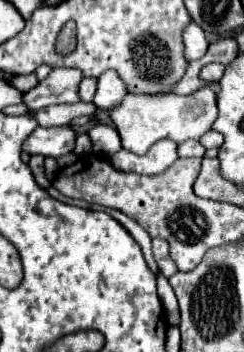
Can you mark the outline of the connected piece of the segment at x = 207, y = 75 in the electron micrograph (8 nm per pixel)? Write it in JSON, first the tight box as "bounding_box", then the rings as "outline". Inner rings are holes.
{"bounding_box":[199,63,225,81],"outline":[[[209,63],[209,65],[205,65],[201,69],[199,77],[203,81],[219,81],[223,77],[223,71],[225,71],[225,65],[221,65],[221,63]]]}

